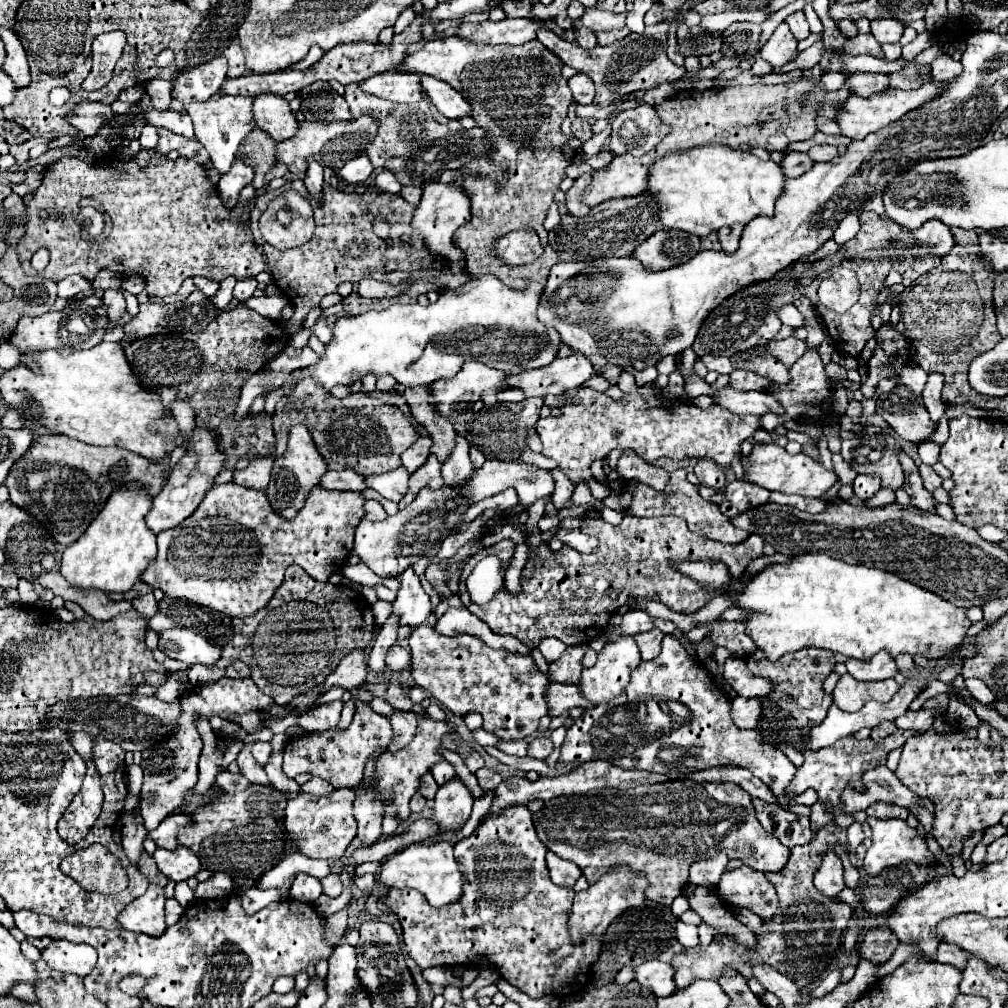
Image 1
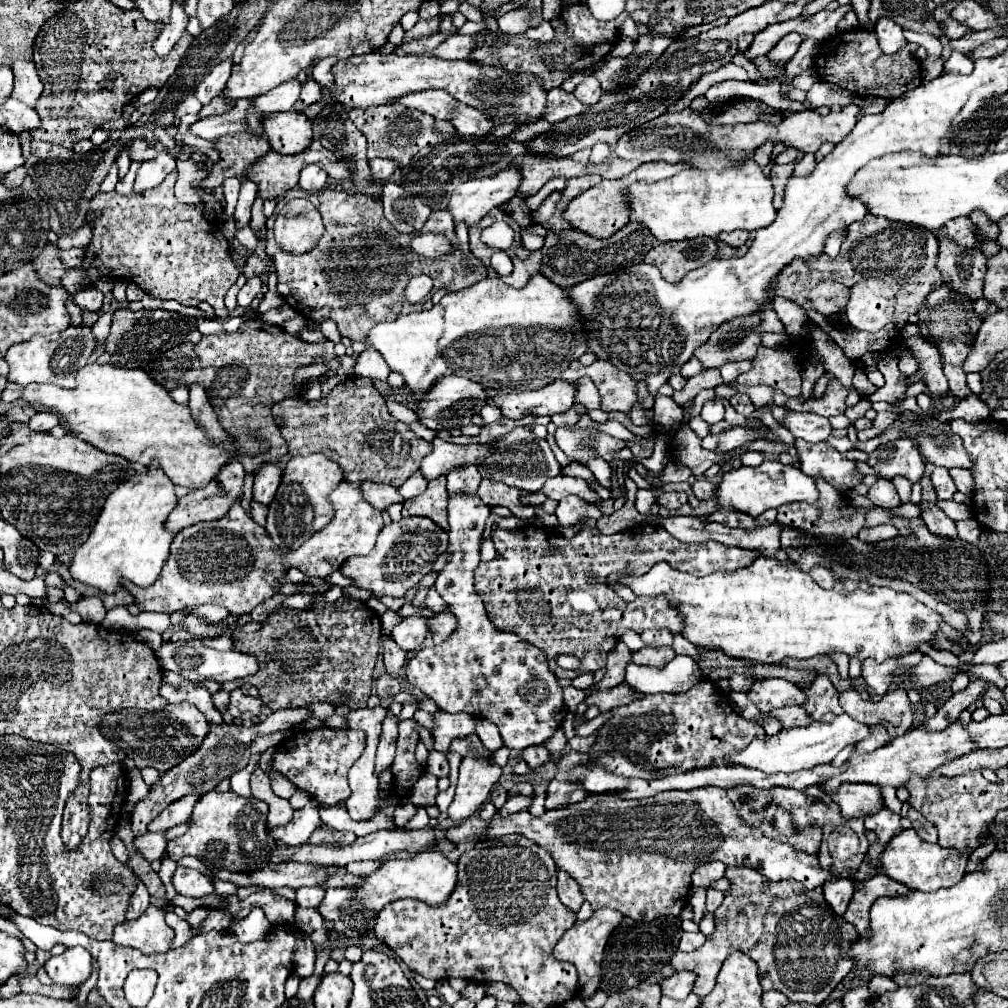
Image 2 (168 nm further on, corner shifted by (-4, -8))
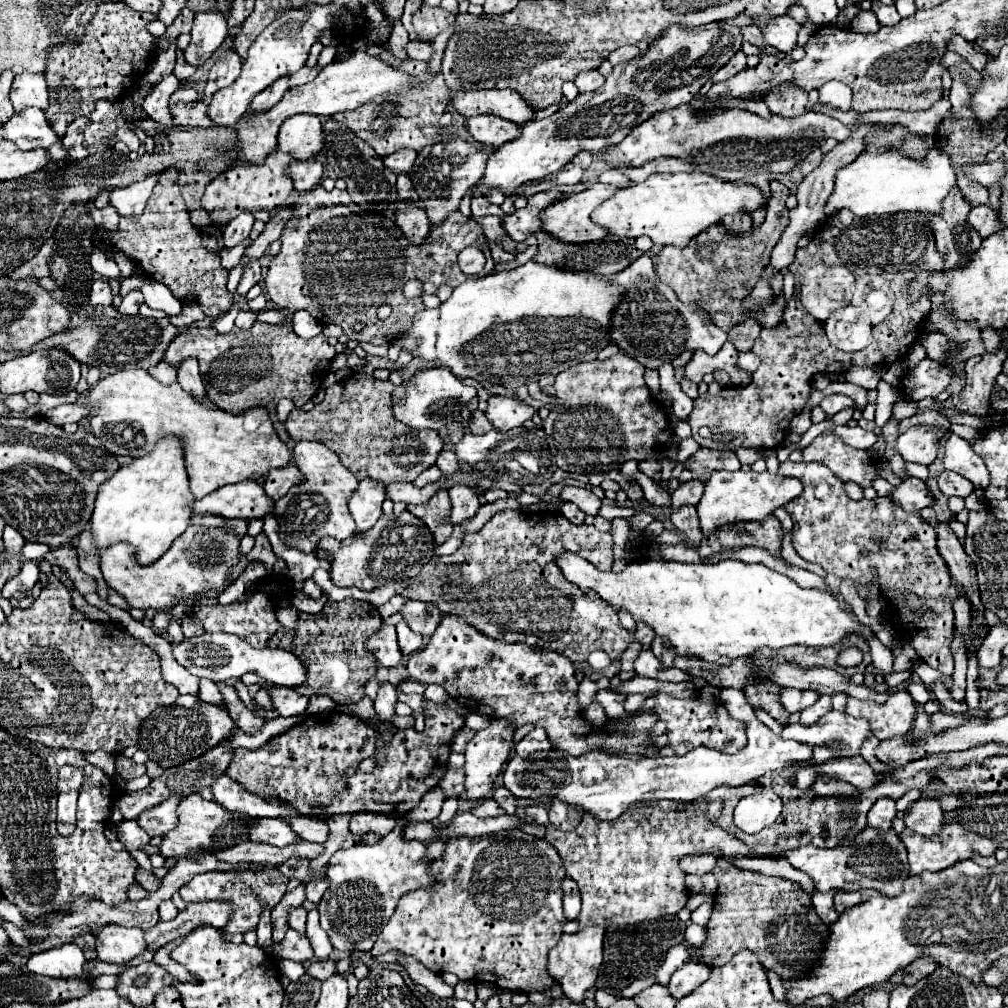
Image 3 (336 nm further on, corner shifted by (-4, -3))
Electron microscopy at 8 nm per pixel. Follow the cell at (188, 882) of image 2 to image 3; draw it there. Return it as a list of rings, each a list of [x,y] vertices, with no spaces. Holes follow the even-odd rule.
[[[270,870],[270,874],[222,874],[222,872],[206,872],[206,874],[198,874],[196,878],[192,878],[188,884],[184,884],[180,888],[180,896],[186,904],[190,902],[208,902],[208,900],[232,900],[234,902],[234,912],[230,917],[230,922],[223,928],[225,933],[223,940],[236,934],[236,932],[244,932],[248,928],[254,928],[258,924],[260,912],[262,912],[262,902],[266,902],[270,908],[274,908],[284,892],[286,892],[286,884],[288,878],[280,874],[280,870]]]

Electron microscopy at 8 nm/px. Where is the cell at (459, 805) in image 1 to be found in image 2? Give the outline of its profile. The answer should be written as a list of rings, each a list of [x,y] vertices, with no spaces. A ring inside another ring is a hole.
[[[472,751],[462,759],[456,783],[456,797],[448,809],[448,817],[456,821],[468,819],[482,807],[484,801],[488,801],[492,787],[502,775],[502,769],[492,765],[492,757],[494,753],[480,755]]]

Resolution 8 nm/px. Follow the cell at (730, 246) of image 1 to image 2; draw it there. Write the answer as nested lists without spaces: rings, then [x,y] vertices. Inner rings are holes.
[[[734,231],[734,233],[720,233],[718,235],[720,241],[732,245],[732,247],[742,247],[748,239],[748,231]]]

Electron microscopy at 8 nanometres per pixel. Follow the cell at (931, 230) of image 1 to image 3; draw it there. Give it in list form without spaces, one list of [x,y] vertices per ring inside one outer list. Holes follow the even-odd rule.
[[[976,206],[976,208],[972,208],[970,214],[968,214],[968,224],[982,238],[988,238],[990,234],[1002,230],[1002,226],[998,224],[998,214],[990,206]]]

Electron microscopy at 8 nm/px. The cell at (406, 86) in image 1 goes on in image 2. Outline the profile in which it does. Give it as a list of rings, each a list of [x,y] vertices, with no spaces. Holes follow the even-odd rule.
[[[420,91],[420,93],[410,93],[398,99],[404,107],[414,107],[418,111],[424,111],[432,115],[434,119],[452,119],[454,113],[452,109],[458,105],[446,91]]]

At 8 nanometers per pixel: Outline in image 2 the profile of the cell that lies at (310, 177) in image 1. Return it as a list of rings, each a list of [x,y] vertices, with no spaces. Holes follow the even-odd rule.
[[[308,165],[302,173],[300,173],[300,183],[298,187],[304,191],[320,191],[326,187],[326,171],[320,169],[318,165]]]

